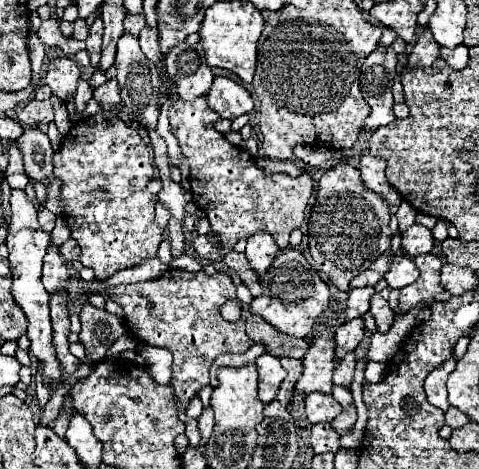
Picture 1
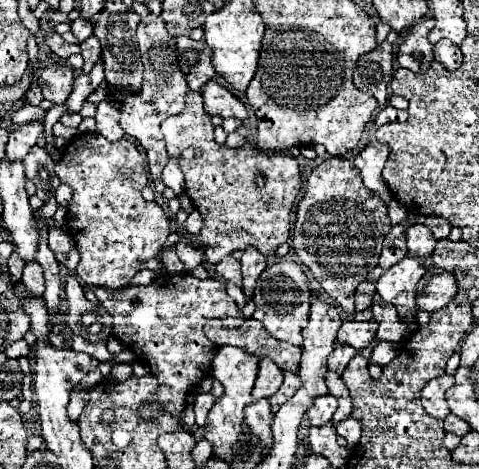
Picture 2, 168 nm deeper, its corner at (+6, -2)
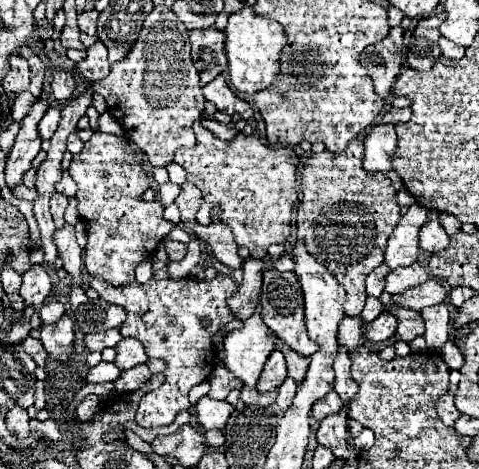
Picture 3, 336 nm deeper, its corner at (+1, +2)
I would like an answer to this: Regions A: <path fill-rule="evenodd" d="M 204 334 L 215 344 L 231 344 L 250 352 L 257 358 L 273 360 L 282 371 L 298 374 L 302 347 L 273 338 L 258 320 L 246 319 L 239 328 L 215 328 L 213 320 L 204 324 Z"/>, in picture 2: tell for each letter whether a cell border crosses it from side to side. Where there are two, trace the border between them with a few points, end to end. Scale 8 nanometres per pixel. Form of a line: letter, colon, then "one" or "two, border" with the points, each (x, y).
A: one

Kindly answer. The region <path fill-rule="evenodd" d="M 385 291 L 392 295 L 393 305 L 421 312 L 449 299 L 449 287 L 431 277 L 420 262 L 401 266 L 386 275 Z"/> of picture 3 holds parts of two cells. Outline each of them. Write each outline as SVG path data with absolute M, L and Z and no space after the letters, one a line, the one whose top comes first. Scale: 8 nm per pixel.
M414 262L410 266L401 266L391 270L386 275L385 291L390 295L396 295L405 290L409 290L413 286L423 284L431 277L427 267L420 262Z
M430 277L428 281L413 286L405 292L392 295L393 305L410 308L415 312L445 303L448 299L449 287L434 277Z

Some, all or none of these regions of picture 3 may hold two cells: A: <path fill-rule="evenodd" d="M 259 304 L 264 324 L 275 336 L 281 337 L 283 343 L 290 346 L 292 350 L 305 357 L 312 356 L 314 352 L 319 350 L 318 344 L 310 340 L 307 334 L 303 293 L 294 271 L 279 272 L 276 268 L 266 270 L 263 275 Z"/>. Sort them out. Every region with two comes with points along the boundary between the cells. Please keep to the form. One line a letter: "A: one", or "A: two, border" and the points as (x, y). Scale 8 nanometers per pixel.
A: one

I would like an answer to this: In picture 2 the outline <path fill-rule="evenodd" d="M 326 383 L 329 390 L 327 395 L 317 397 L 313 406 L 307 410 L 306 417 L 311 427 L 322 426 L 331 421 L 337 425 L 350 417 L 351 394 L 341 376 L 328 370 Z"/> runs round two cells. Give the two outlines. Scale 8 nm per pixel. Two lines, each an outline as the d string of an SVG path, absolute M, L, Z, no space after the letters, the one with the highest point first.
M328 370L326 373L326 383L329 390L328 394L333 395L338 400L338 408L332 419L334 425L337 425L350 417L352 410L351 394L341 376L332 370Z
M327 393L326 396L317 397L313 406L306 413L310 426L322 426L327 422L331 422L337 408L338 400L333 395Z

